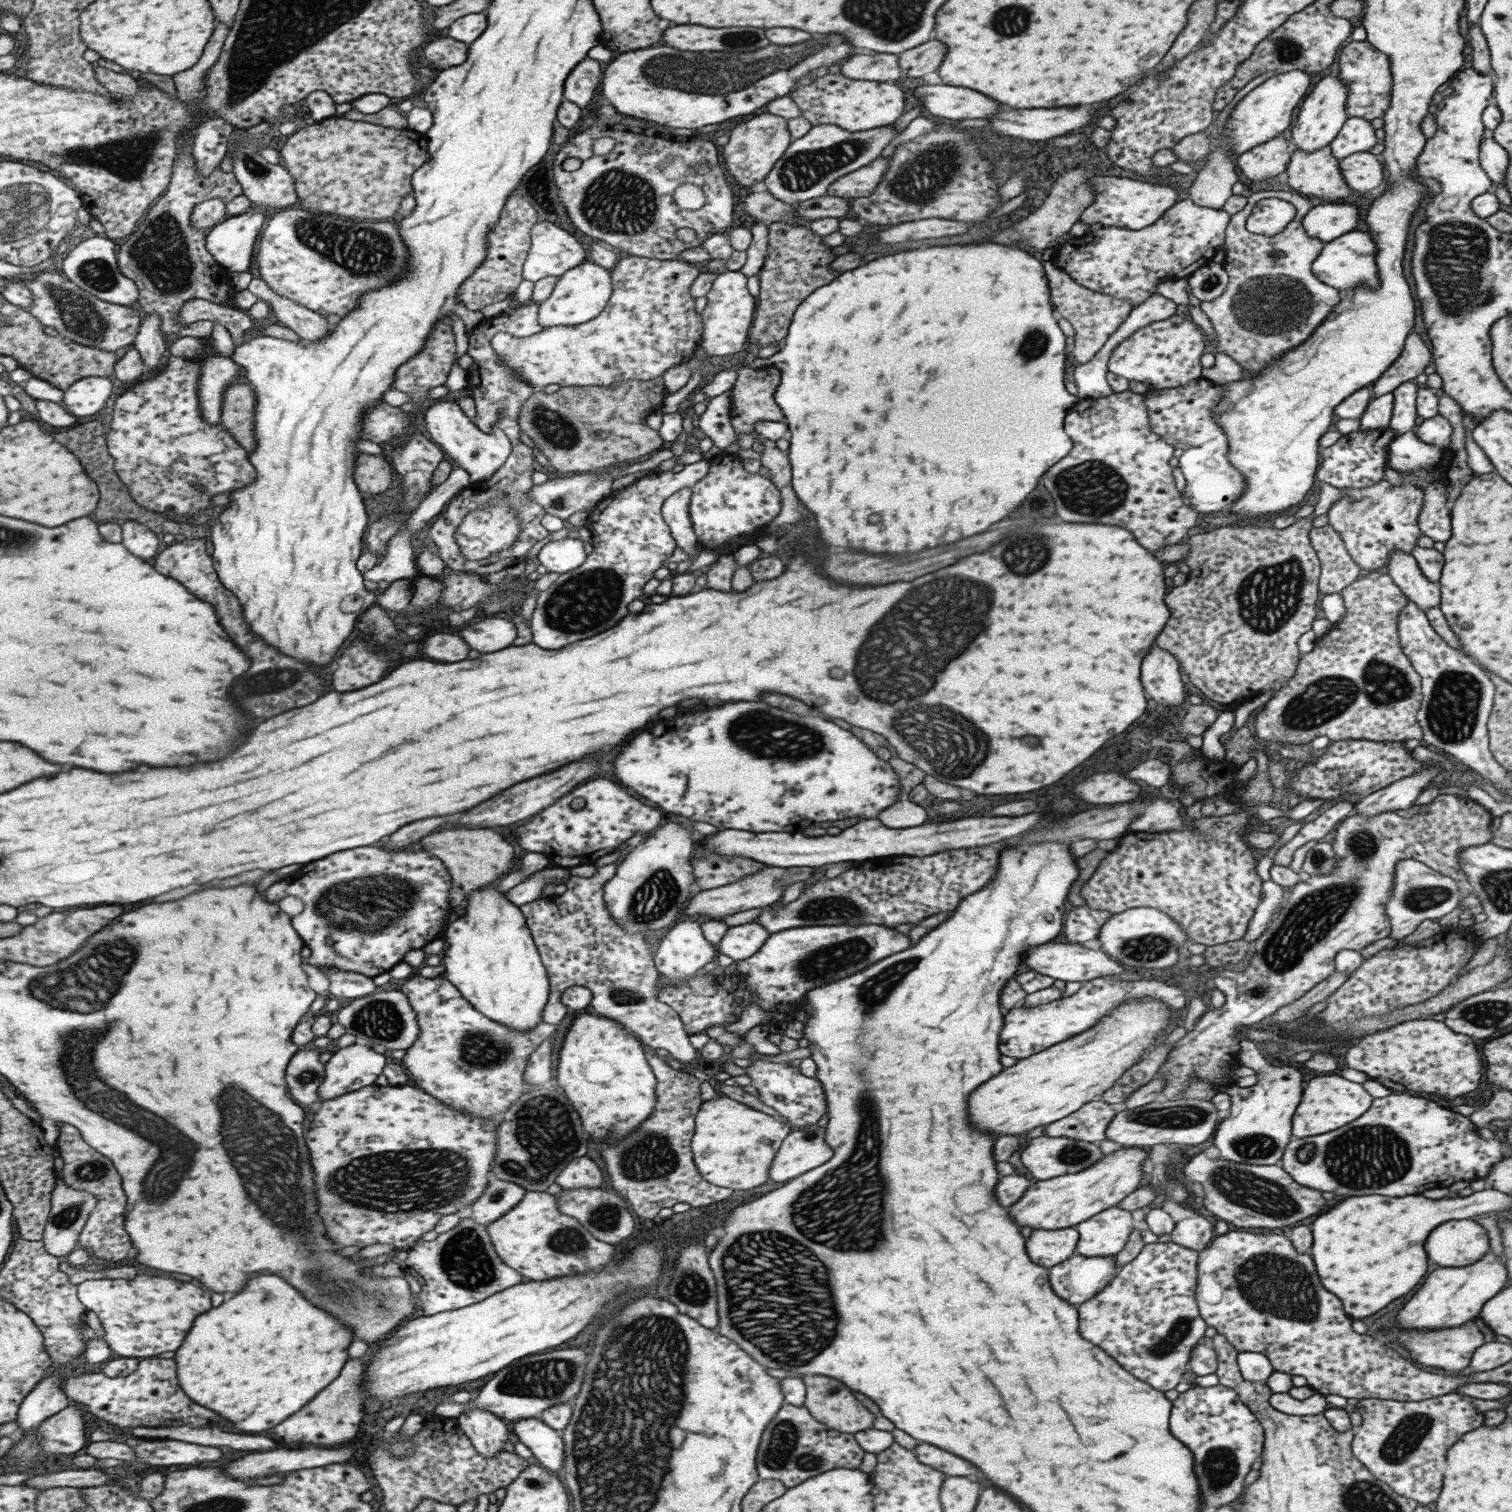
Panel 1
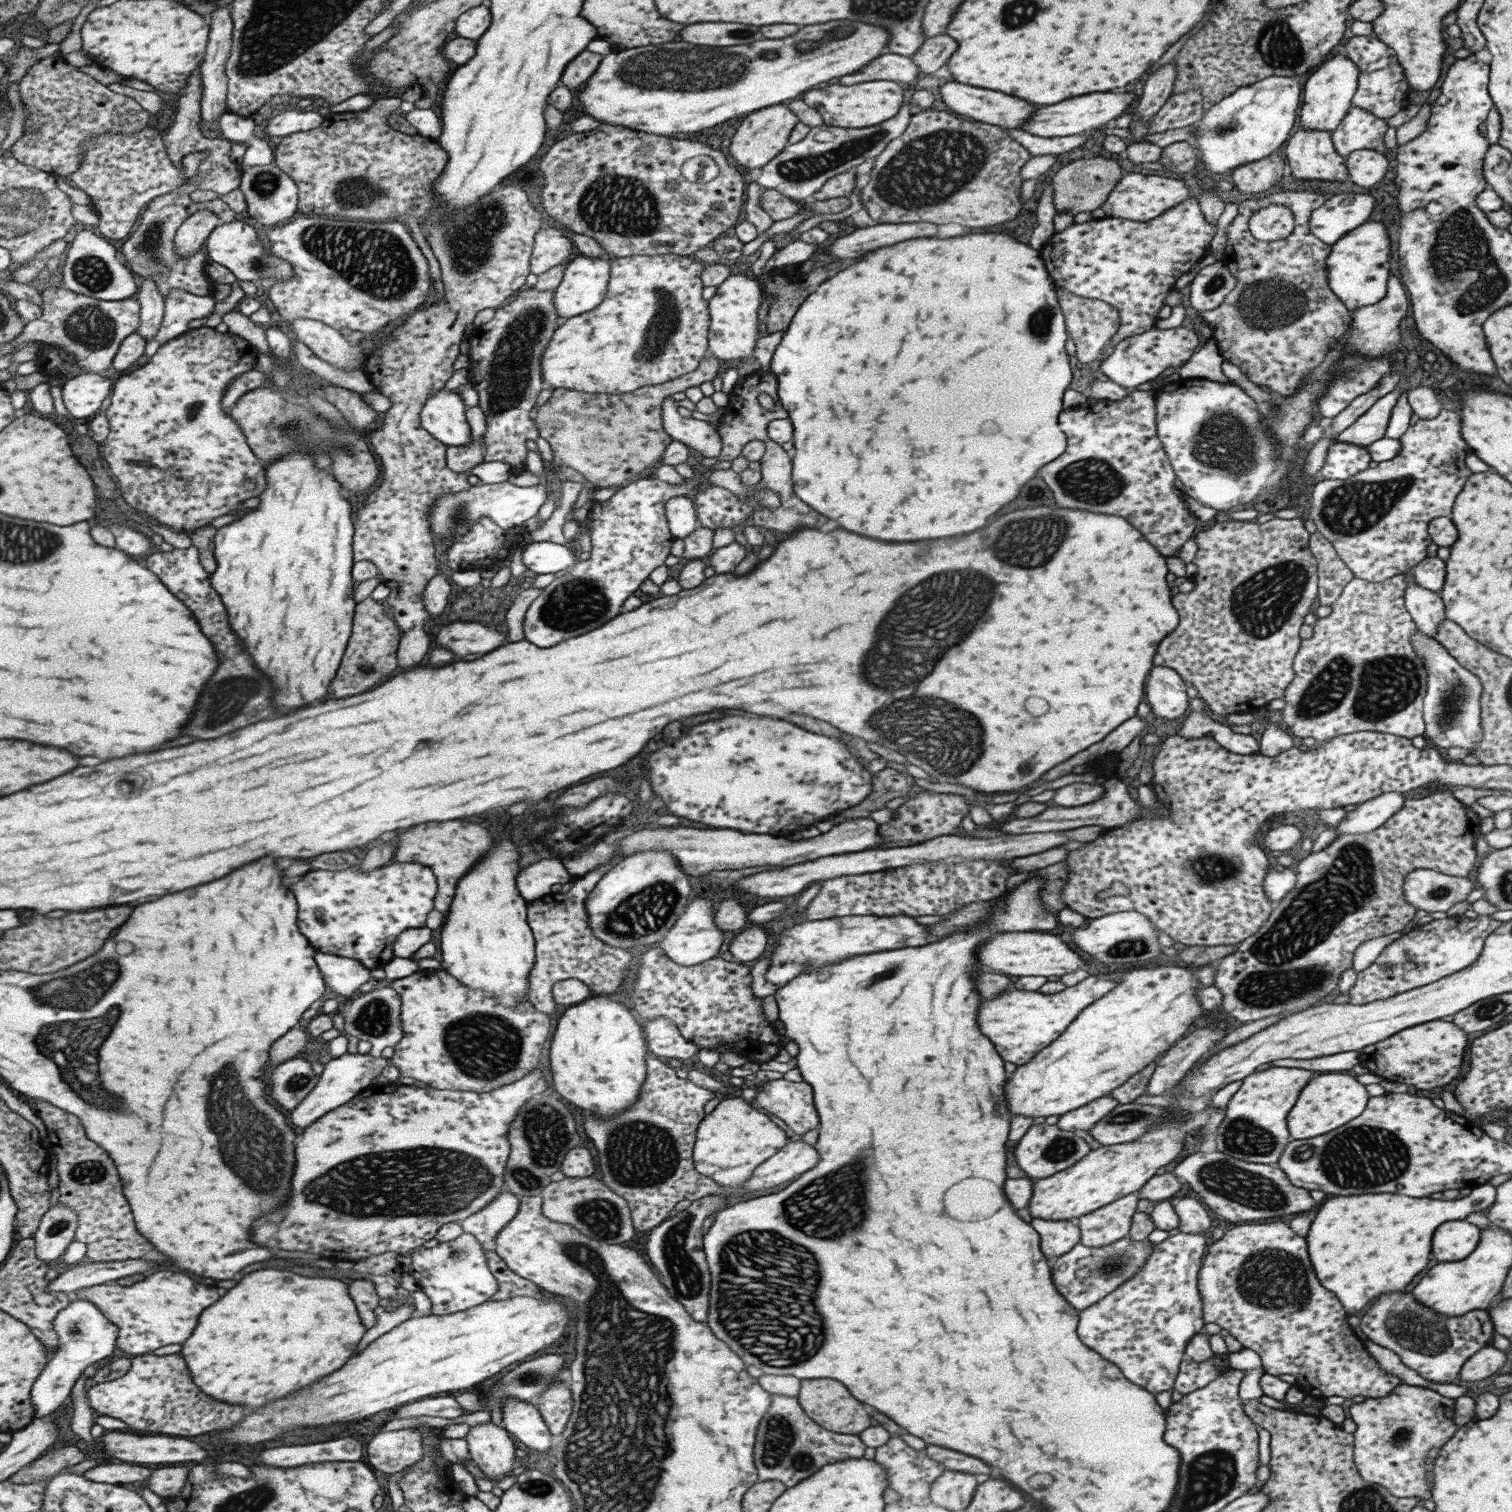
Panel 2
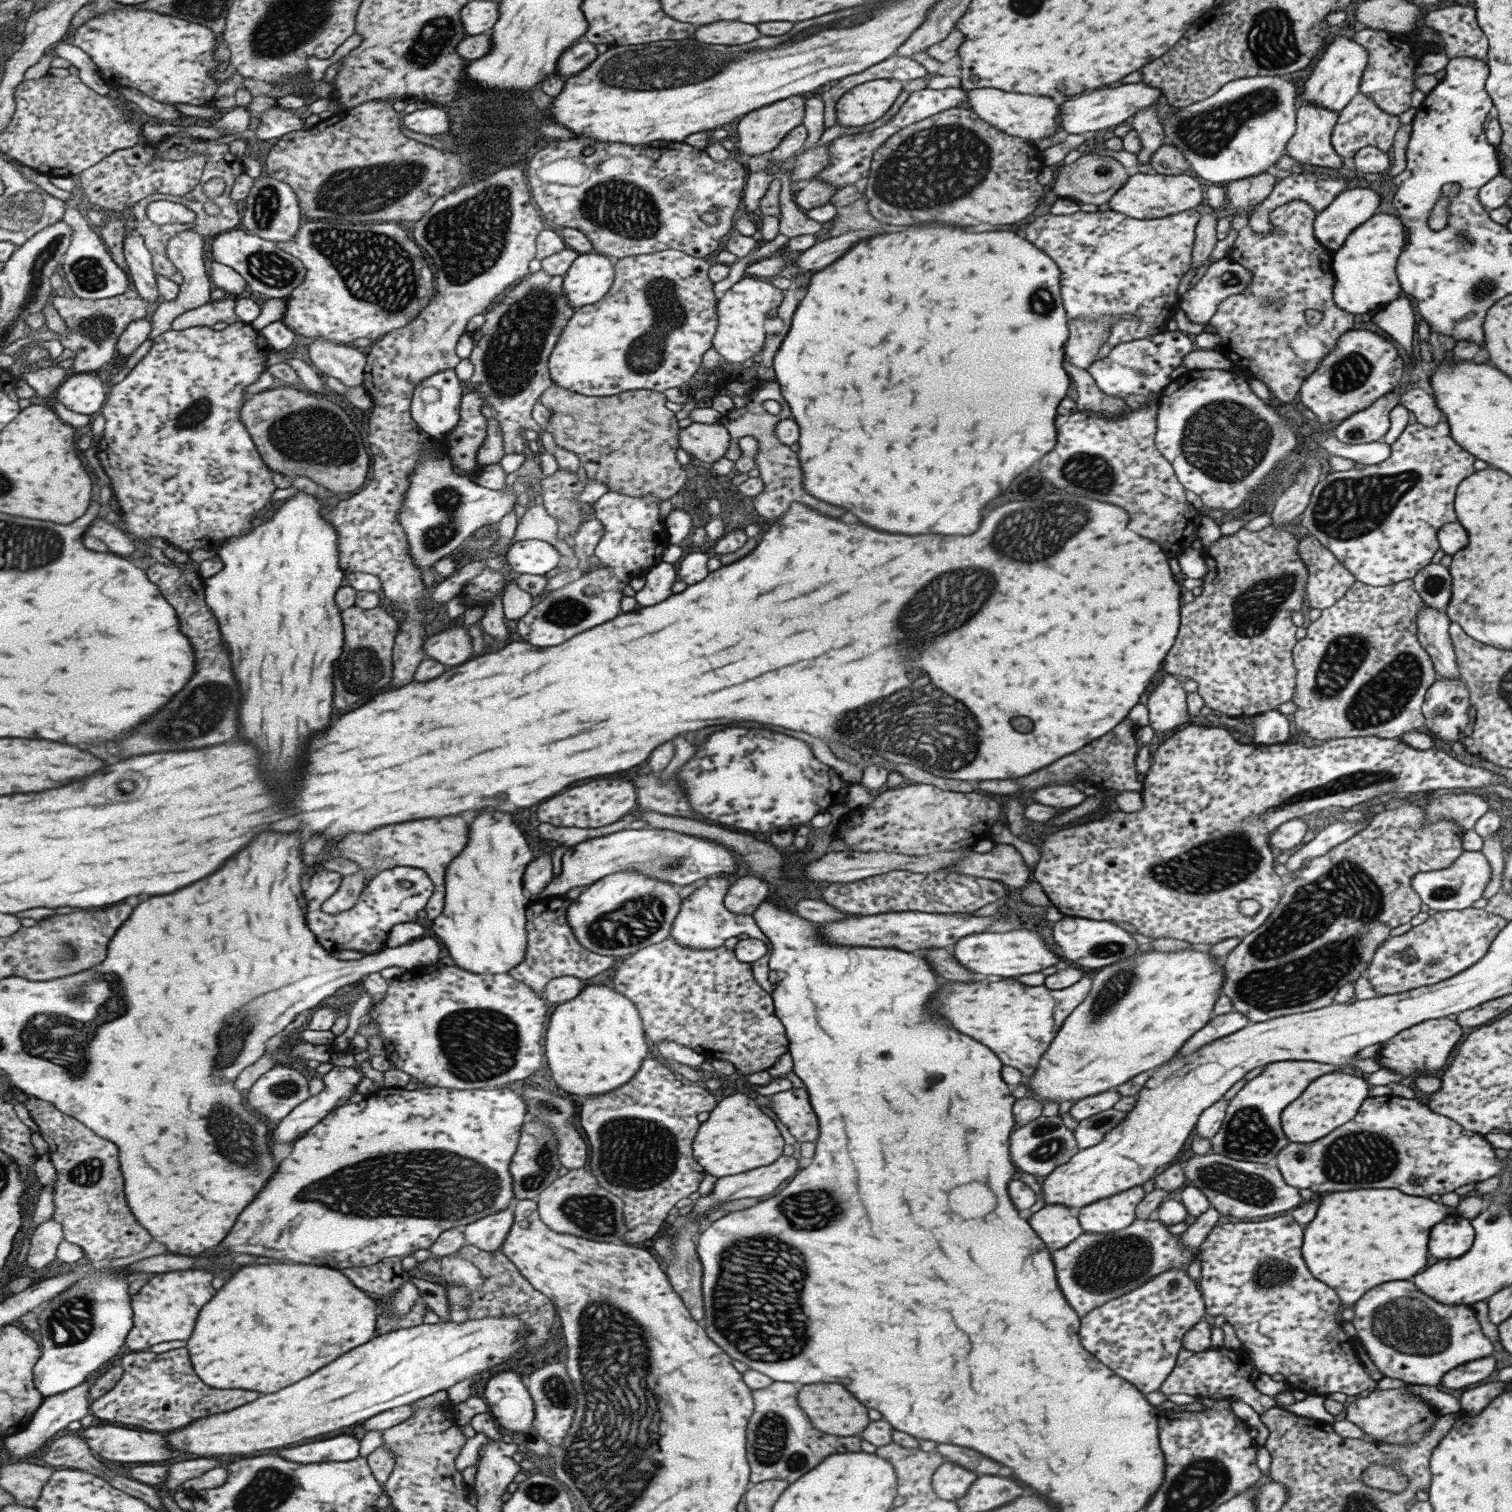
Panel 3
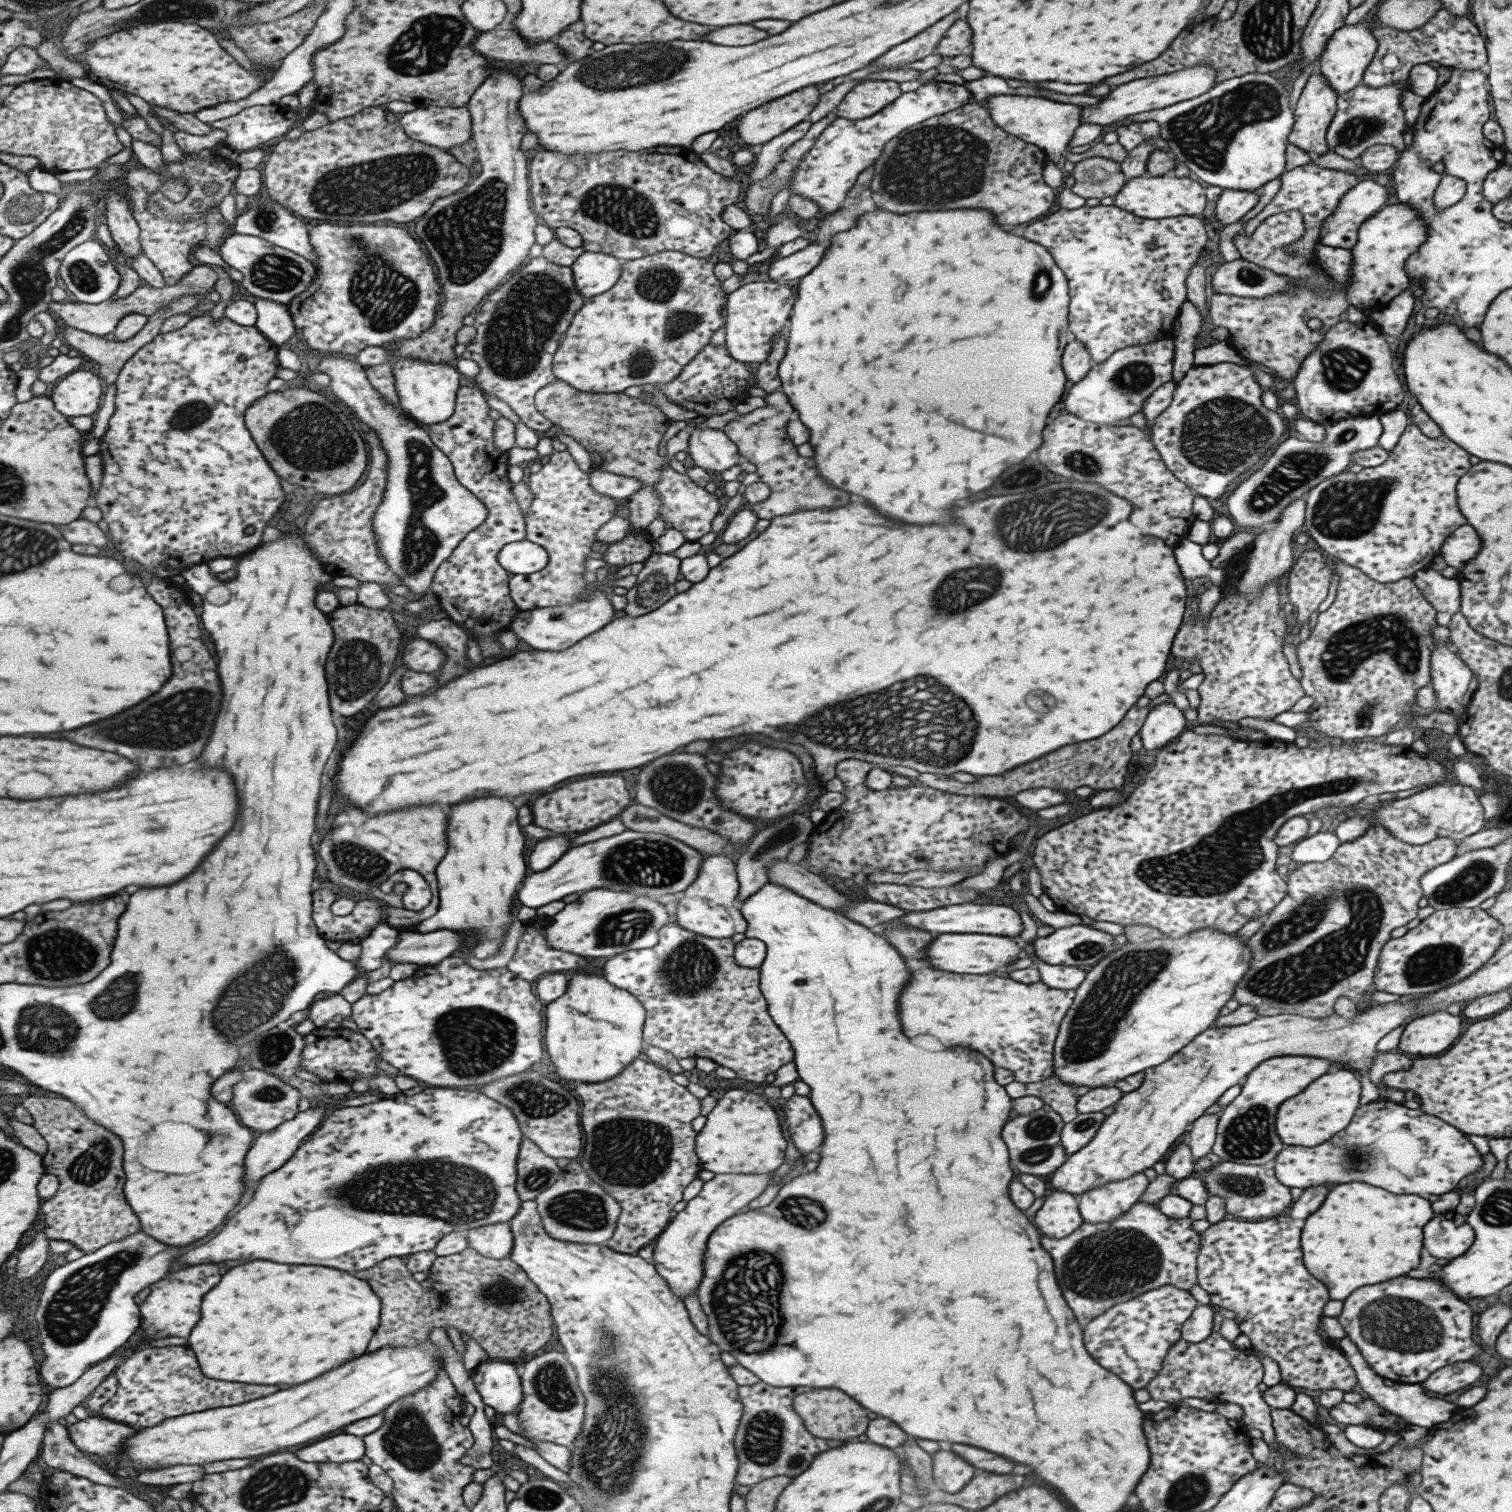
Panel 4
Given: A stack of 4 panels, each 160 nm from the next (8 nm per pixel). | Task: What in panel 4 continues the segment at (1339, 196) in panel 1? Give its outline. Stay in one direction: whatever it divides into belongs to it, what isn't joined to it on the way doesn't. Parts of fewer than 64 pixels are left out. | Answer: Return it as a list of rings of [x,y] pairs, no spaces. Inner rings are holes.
[[[1316,69],[1311,72],[1293,109],[1293,126],[1287,135],[1288,142],[1302,148],[1309,156],[1329,151],[1325,142],[1326,128],[1336,111],[1336,92]]]

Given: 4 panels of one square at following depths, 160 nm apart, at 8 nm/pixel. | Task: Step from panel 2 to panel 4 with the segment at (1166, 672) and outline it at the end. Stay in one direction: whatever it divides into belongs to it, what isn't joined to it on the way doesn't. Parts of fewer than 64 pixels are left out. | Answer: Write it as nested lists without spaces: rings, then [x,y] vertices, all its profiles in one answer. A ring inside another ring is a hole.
[[[1172,702],[1151,706],[1145,721],[1139,730],[1142,750],[1155,750],[1165,747],[1170,740],[1178,738],[1185,730],[1183,712]]]

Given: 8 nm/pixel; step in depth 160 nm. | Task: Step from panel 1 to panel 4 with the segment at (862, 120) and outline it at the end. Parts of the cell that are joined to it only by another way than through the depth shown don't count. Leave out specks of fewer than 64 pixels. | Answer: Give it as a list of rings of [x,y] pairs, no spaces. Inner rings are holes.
[[[863,80],[852,86],[833,110],[839,118],[861,120],[879,112],[899,95],[899,83],[892,80]]]

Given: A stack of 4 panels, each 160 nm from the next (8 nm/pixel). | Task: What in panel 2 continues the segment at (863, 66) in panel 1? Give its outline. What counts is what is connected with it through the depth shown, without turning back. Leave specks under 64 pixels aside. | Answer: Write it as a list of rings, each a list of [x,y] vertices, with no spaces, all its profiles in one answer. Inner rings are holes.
[[[883,52],[875,60],[865,64],[865,68],[861,68],[859,72],[840,76],[837,82],[849,86],[872,80],[888,80],[905,85],[914,82],[919,76],[921,72],[910,57]]]

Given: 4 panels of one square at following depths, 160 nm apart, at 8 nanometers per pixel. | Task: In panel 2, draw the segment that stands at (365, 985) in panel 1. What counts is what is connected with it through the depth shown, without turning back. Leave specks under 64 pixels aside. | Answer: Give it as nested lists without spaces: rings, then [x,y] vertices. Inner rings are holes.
[[[322,952],[317,953],[317,964],[324,974],[328,988],[336,994],[357,996],[359,988],[369,982],[367,968],[354,958],[330,955]]]

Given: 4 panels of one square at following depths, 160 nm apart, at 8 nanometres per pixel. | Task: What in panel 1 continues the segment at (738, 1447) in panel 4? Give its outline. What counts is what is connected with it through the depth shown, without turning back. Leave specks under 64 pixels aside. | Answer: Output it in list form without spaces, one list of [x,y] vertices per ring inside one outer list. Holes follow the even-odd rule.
[[[783,1403],[776,1415],[765,1426],[761,1436],[755,1466],[758,1478],[780,1480],[785,1488],[799,1484],[811,1476],[817,1476],[832,1468],[857,1469],[864,1455],[853,1435],[833,1430],[817,1422],[808,1410],[801,1406]]]

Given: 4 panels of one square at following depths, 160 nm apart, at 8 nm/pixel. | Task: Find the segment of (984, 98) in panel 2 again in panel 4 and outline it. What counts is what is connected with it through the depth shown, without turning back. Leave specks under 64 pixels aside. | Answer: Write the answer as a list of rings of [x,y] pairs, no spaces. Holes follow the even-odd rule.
[[[992,94],[982,104],[990,112],[990,119],[999,128],[1023,142],[1038,146],[1046,153],[1047,161],[1053,164],[1065,153],[1074,130],[1080,125],[1078,106],[1051,102],[1039,96]]]

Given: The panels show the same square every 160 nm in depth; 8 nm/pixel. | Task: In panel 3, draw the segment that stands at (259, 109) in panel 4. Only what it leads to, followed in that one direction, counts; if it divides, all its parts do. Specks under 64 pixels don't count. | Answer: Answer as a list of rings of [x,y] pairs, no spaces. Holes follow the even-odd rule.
[[[275,106],[260,114],[260,123],[255,130],[255,138],[260,140],[280,139],[293,131],[303,130],[305,119],[299,118],[295,109]]]

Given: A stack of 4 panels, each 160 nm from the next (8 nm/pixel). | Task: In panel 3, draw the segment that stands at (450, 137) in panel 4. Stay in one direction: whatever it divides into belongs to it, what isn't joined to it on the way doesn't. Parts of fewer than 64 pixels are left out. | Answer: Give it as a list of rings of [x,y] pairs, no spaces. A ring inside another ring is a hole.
[[[433,105],[403,114],[403,126],[421,134],[437,136],[451,130],[451,118],[443,106]]]

